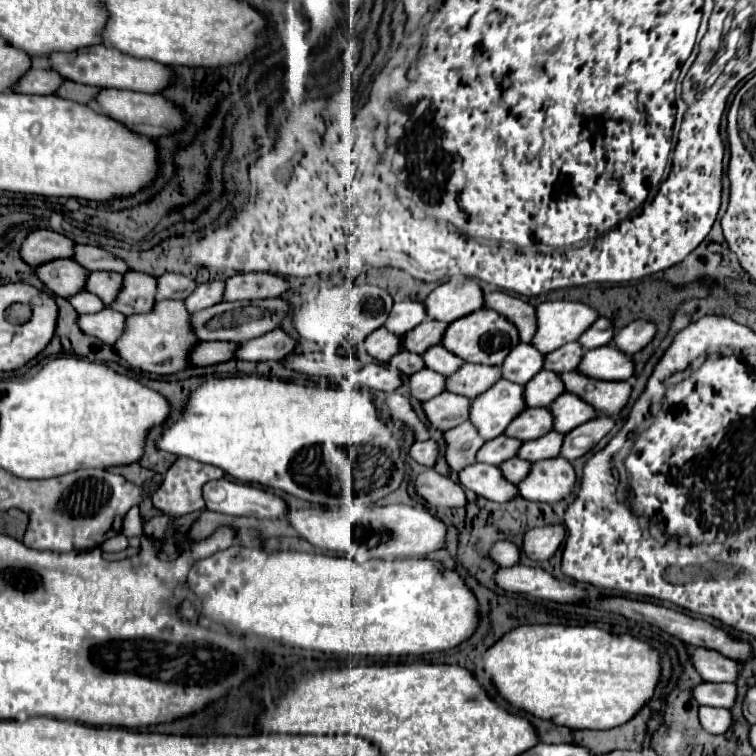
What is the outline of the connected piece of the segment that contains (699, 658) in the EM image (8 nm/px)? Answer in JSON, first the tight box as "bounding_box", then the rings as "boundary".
{"bounding_box":[690,646,740,682],"boundary":[[[690,646],[694,666],[706,682],[736,682],[740,674],[740,664],[736,660],[724,658],[722,654],[706,648]]]}

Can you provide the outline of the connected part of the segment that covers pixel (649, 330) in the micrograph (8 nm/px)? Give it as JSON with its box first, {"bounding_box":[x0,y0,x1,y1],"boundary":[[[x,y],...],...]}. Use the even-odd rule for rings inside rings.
{"bounding_box":[614,320,656,354],"boundary":[[[636,320],[632,324],[628,324],[626,328],[622,328],[620,332],[616,332],[614,336],[614,344],[628,354],[636,354],[640,352],[648,342],[652,342],[656,334],[656,324],[652,320]]]}

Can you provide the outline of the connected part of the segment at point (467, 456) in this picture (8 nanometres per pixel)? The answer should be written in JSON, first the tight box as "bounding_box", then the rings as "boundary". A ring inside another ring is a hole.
{"bounding_box":[444,422,484,472],"boundary":[[[464,422],[444,434],[446,460],[452,470],[460,472],[476,462],[476,452],[482,448],[484,438],[478,434],[472,422]]]}

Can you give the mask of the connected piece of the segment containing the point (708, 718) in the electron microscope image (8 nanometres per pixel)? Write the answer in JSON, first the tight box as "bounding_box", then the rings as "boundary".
{"bounding_box":[700,706,732,734],"boundary":[[[702,706],[700,708],[700,724],[710,734],[724,734],[732,726],[732,712],[730,710]]]}

